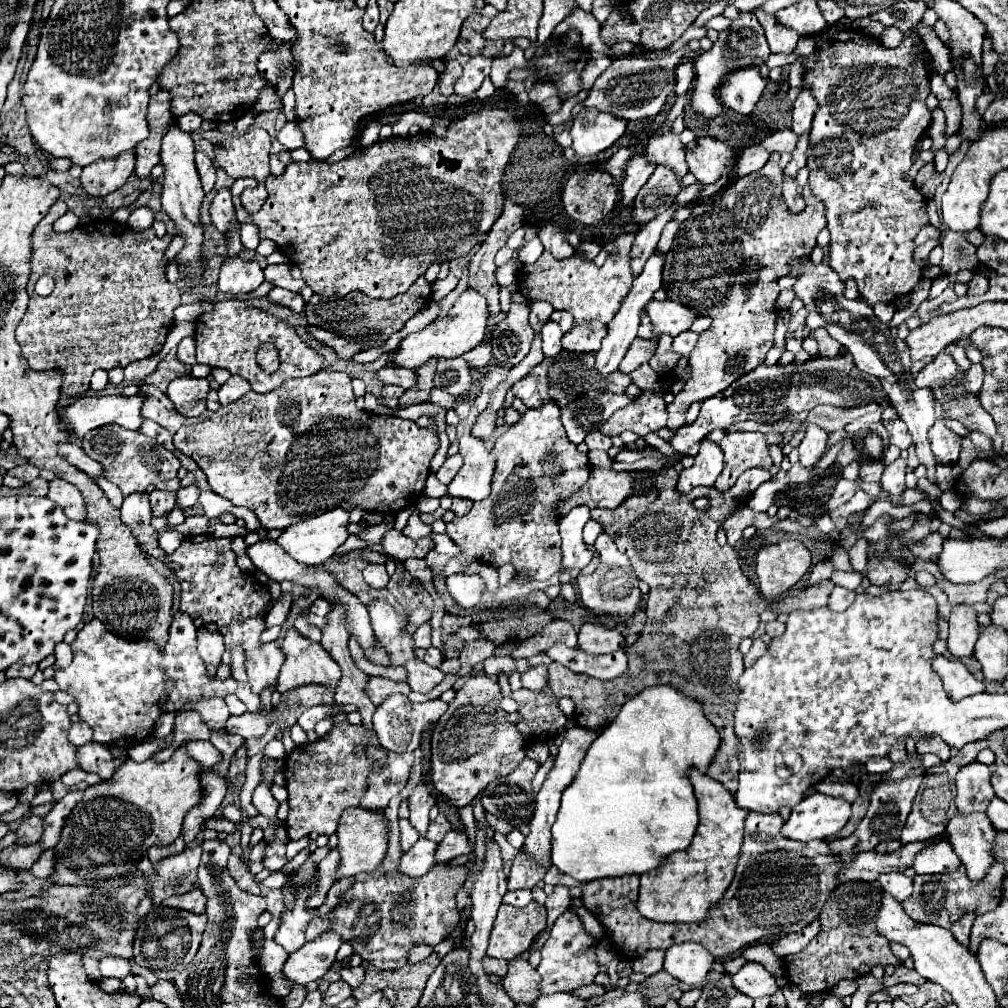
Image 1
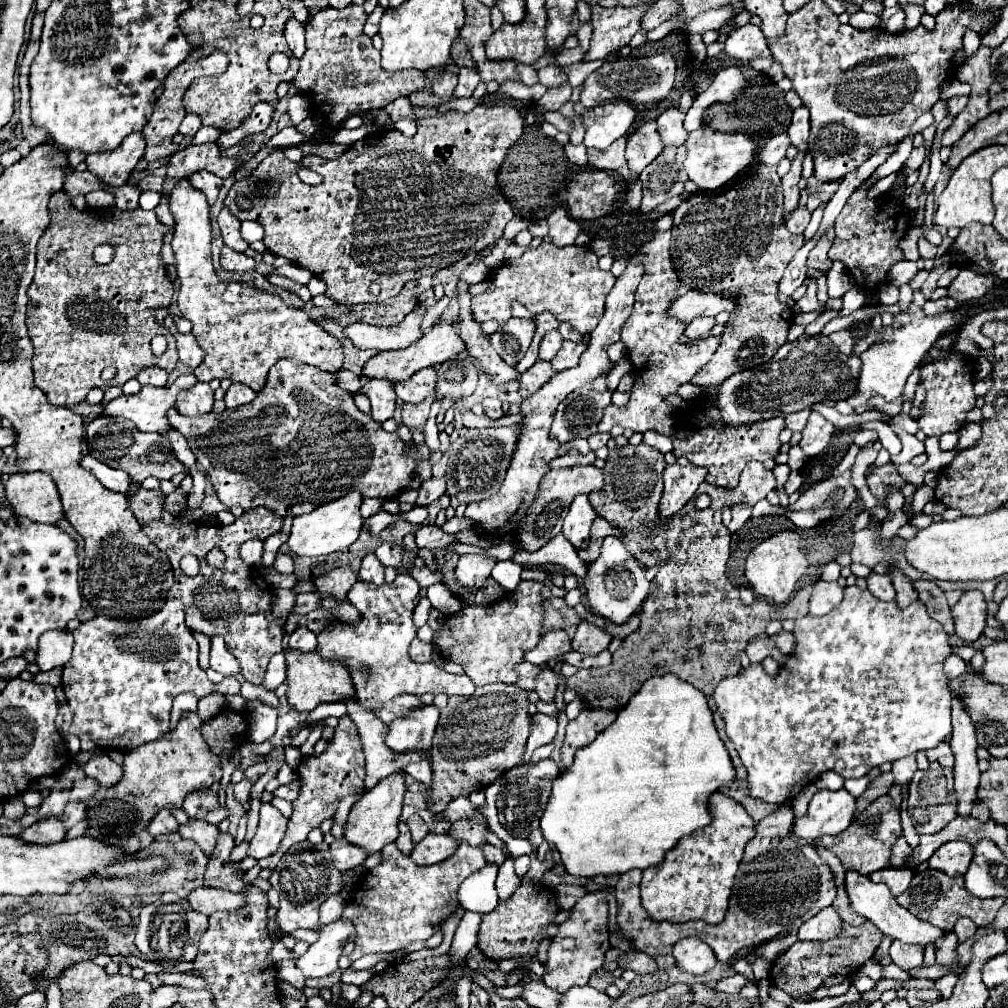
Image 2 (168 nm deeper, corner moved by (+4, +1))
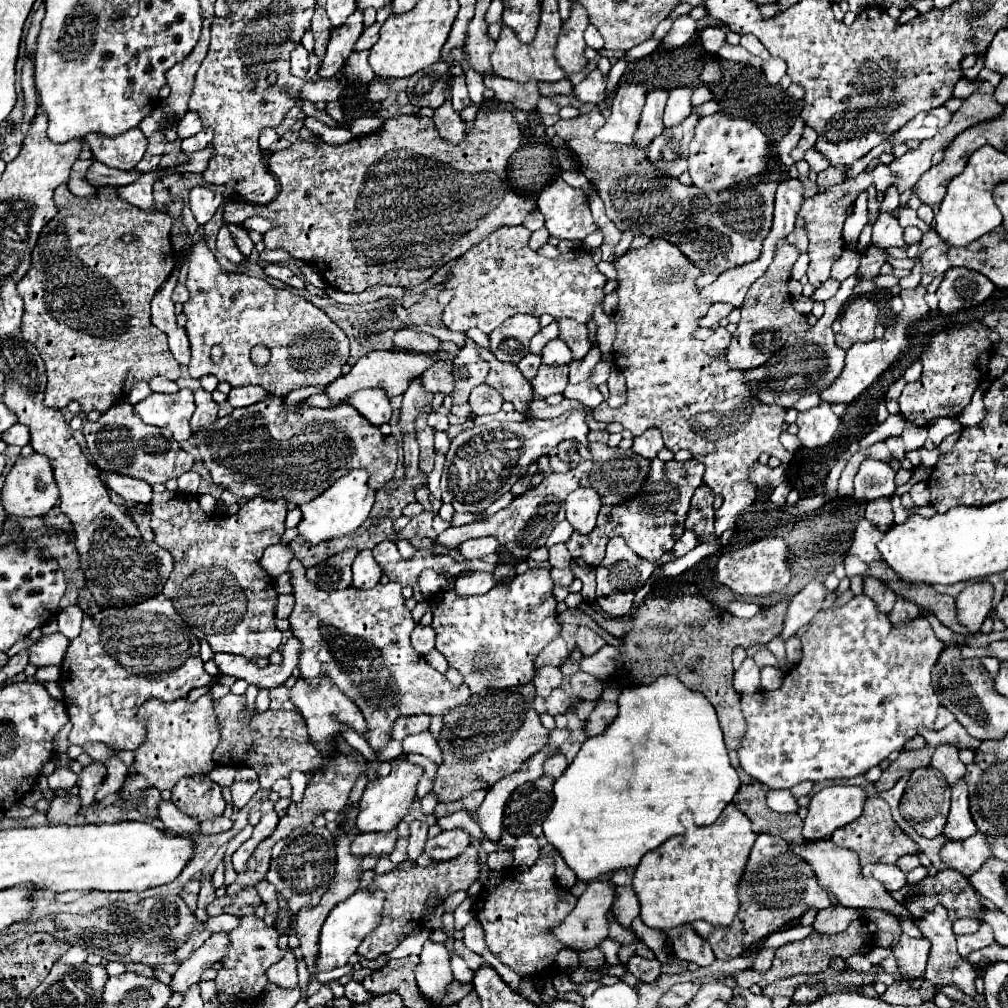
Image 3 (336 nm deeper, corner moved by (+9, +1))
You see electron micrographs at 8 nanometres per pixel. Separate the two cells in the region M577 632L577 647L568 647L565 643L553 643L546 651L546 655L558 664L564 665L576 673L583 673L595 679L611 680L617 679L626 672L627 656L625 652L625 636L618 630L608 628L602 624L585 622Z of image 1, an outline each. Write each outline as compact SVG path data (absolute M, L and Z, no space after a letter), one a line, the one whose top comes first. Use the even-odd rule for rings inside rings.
M585 622L579 630L577 646L590 655L609 654L626 646L625 636L622 636L618 630L604 627L602 624Z
M553 643L546 655L558 664L564 665L576 673L583 673L595 679L617 679L626 672L627 656L625 648L617 649L609 654L590 655L577 646L568 647L565 643Z

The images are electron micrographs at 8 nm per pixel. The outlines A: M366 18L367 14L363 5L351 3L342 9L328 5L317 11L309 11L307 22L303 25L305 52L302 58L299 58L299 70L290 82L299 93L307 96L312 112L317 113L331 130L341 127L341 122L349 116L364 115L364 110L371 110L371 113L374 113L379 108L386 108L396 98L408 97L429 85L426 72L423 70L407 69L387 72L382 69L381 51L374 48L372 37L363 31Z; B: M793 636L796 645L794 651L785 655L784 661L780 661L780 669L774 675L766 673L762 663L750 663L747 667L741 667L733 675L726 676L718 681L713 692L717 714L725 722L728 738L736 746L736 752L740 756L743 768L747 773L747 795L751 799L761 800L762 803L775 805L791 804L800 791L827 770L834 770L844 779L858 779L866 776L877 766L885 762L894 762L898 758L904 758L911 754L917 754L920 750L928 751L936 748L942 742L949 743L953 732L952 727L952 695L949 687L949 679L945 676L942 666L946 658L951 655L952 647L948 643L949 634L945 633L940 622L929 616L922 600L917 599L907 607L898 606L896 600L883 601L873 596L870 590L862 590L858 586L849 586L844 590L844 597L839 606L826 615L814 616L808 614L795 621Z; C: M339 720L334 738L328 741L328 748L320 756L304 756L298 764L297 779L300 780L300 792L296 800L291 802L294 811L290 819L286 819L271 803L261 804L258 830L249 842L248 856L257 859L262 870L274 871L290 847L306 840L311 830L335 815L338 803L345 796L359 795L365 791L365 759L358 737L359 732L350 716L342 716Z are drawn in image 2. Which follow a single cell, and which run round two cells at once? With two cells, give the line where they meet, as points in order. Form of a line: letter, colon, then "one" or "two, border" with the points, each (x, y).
A: one
B: one
C: two, border (288, 819), (285, 833), (276, 851), (267, 858), (261, 858), (258, 861)

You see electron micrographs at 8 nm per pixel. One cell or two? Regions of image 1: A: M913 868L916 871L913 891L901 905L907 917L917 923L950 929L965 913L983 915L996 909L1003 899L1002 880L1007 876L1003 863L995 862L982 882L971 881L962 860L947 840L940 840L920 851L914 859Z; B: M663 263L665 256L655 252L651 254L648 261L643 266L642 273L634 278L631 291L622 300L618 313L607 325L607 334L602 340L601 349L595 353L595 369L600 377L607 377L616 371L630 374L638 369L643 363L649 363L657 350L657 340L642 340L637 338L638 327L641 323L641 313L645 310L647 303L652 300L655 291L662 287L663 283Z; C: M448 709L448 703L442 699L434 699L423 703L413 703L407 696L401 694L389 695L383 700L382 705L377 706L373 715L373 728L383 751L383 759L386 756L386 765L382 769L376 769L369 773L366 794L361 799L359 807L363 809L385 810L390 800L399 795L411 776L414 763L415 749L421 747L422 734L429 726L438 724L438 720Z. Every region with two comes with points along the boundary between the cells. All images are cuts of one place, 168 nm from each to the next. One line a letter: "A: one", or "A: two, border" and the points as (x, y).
A: two, border (962, 865), (951, 872), (916, 874)
B: two, border (636, 337), (621, 358), (618, 370)
C: two, border (383, 751), (386, 749), (398, 753), (411, 752)

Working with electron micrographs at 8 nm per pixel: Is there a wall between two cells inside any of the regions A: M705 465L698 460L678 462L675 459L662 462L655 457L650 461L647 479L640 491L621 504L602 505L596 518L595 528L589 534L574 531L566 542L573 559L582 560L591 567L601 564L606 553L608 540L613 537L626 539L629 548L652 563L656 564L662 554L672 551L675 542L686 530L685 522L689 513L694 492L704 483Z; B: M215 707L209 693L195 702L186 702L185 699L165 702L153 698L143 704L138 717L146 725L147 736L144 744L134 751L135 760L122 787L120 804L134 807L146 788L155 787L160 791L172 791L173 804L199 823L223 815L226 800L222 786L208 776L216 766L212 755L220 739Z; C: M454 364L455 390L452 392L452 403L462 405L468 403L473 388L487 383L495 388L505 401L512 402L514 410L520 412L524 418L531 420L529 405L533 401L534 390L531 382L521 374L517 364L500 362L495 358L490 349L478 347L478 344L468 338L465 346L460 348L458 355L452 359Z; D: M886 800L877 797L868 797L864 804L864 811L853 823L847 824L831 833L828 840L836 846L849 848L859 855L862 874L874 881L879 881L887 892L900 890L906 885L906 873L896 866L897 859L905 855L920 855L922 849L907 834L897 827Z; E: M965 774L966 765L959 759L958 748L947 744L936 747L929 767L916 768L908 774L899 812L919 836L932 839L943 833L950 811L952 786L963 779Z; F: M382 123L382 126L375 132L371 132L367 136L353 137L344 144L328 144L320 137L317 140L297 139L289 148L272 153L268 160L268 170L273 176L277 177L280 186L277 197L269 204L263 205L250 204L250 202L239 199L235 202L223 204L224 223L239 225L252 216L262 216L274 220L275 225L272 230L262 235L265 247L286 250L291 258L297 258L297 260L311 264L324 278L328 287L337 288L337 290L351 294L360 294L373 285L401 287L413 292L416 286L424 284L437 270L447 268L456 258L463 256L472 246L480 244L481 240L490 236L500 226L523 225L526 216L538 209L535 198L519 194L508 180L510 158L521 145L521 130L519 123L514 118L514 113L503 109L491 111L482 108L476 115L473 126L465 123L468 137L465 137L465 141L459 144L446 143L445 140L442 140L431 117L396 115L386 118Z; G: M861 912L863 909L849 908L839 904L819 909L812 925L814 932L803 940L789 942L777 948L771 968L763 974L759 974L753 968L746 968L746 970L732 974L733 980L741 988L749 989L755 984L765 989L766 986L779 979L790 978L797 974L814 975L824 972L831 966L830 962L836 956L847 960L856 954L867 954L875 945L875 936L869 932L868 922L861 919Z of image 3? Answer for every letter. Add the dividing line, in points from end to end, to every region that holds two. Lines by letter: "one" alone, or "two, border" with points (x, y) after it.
A: one
B: two, border (207, 775), (187, 775), (172, 790)
C: two, border (478, 347), (479, 354), (488, 363), (489, 367), (485, 382)
D: two, border (895, 864), (878, 862), (866, 863), (861, 866)
E: two, border (930, 766), (938, 769), (951, 787)
F: one
G: two, border (860, 919), (855, 919), (843, 930), (836, 933), (814, 931)

